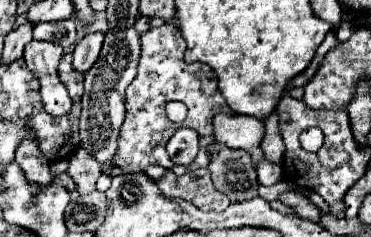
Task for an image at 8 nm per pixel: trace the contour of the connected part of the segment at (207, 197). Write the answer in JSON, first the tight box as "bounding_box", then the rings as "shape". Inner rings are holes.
{"bounding_box":[157,168,231,212],"shape":[[[207,168],[175,176],[171,170],[165,178],[157,180],[161,192],[169,198],[183,198],[195,204],[205,212],[223,212],[231,202],[223,196],[211,182],[211,174]]]}

